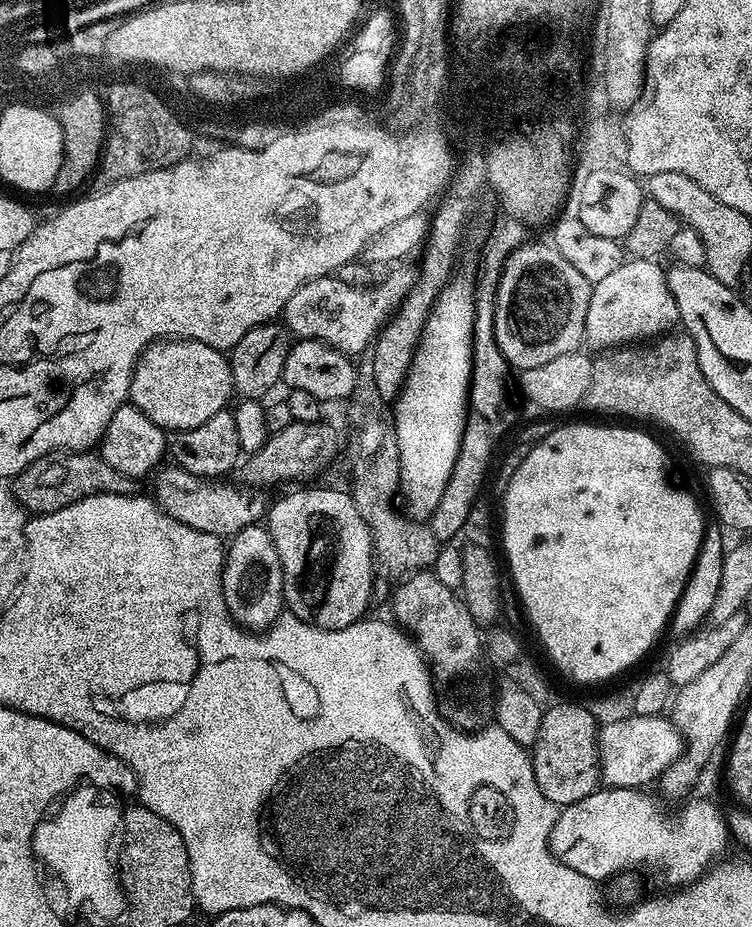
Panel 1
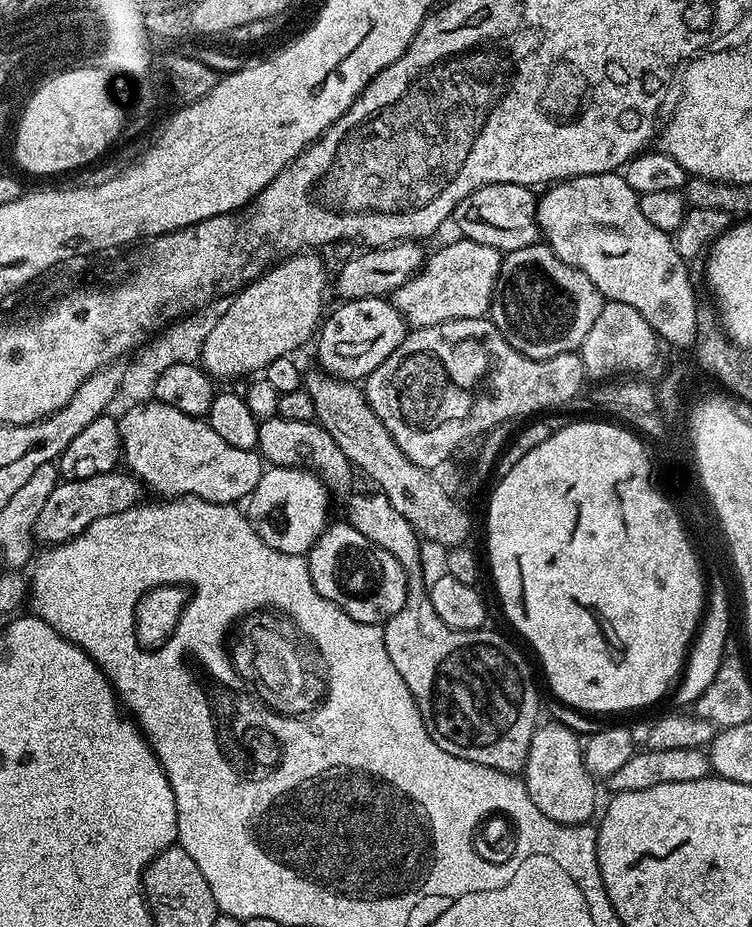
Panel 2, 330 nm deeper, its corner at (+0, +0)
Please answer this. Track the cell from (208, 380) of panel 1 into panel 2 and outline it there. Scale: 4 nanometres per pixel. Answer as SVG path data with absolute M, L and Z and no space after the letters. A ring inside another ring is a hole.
M305 250L281 259L231 297L232 305L221 311L220 321L207 335L198 359L209 376L228 380L251 372L263 373L274 358L295 353L295 348L302 347L308 339L309 343L317 335L326 315L324 295L328 288L330 292L330 276L328 280L324 264L316 256L319 255L315 251Z

